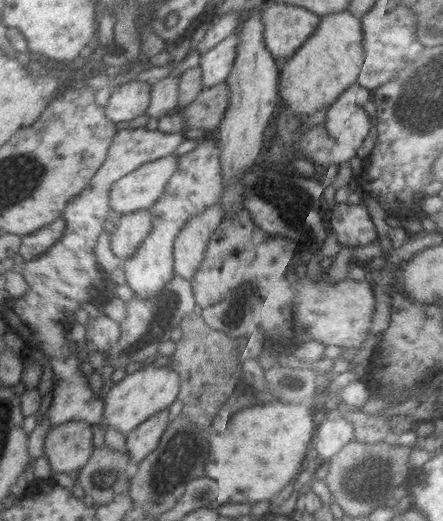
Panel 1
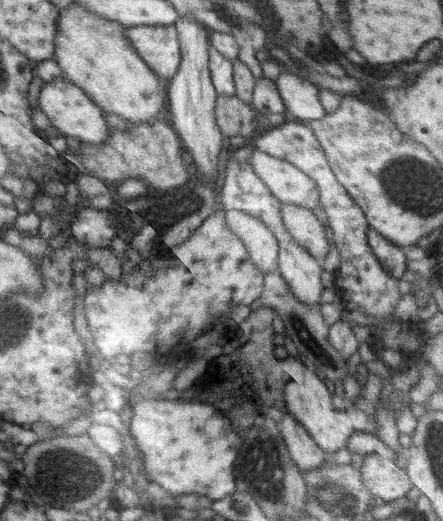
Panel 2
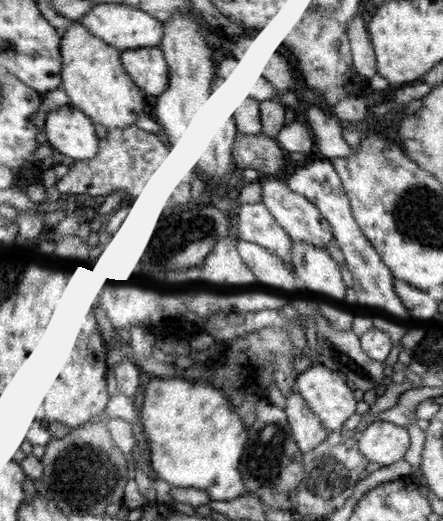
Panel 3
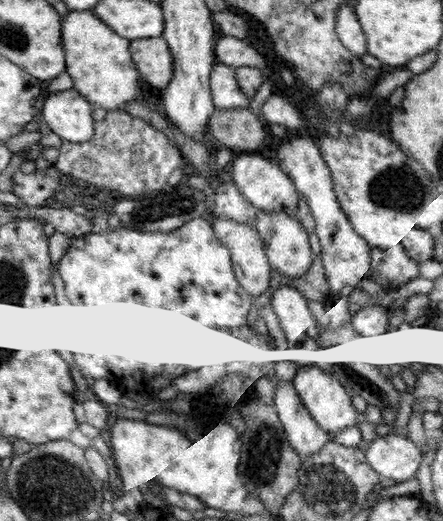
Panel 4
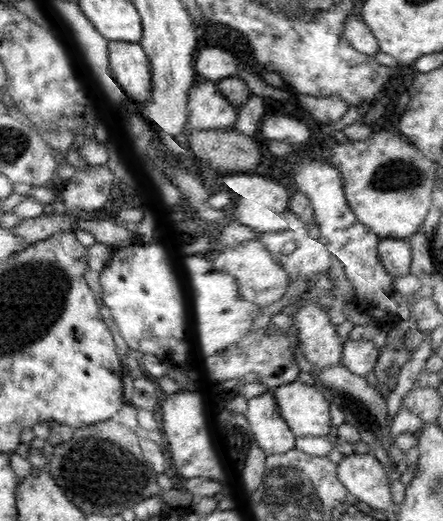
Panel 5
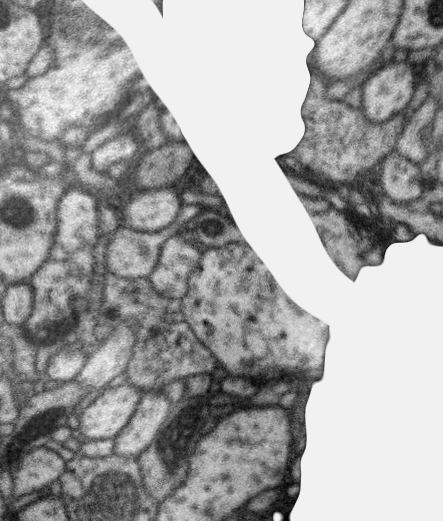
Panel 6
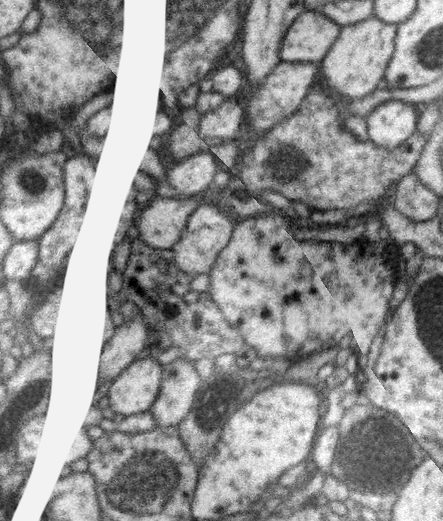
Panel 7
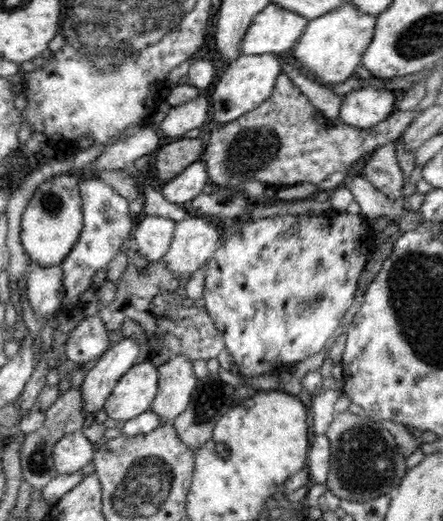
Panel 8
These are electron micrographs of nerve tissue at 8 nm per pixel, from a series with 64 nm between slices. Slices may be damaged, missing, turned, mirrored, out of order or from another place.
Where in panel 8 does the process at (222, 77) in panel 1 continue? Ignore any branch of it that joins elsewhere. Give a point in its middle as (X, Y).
(189, 118)

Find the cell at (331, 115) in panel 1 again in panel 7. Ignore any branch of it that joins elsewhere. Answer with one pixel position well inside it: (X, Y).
(387, 128)

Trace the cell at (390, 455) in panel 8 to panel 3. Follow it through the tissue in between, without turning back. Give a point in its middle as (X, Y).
(85, 473)

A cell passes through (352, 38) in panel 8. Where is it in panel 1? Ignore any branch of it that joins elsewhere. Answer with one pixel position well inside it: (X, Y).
(312, 80)

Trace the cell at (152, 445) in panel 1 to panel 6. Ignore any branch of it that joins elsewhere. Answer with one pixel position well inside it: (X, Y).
(152, 411)

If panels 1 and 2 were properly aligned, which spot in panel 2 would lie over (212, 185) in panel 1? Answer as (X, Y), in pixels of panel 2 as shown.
(231, 193)

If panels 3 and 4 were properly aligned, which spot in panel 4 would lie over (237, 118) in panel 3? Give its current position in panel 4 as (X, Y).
(213, 88)

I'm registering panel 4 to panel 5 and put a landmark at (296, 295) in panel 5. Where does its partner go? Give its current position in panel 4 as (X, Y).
(278, 289)

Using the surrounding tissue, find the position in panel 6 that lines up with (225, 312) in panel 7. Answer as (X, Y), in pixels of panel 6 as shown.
(199, 332)

